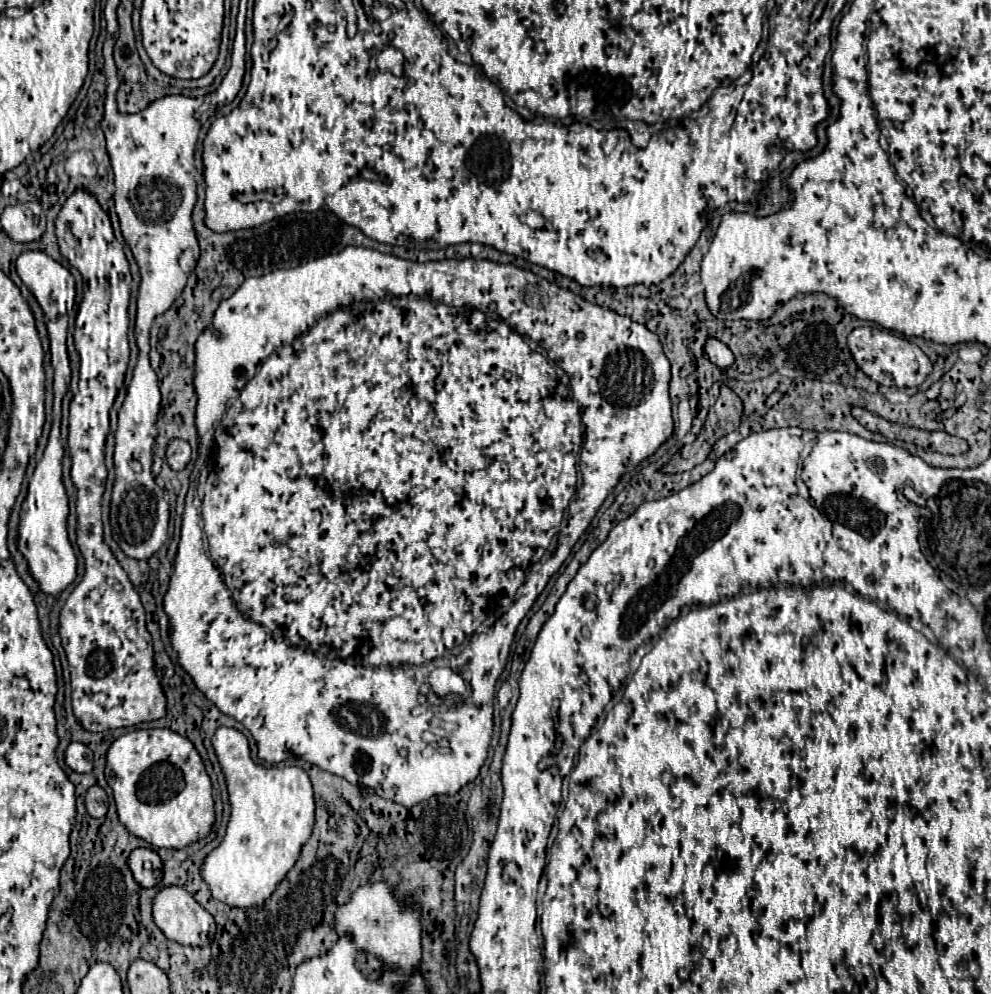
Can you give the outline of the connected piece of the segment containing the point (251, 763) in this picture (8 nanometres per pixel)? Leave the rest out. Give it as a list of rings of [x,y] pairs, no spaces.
[[[221,726],[213,736],[213,748],[227,780],[231,818],[223,842],[205,858],[201,876],[209,884],[209,890],[215,900],[235,908],[259,908],[275,892],[277,884],[285,878],[285,874],[293,868],[301,854],[301,848],[311,838],[311,830],[315,824],[315,800],[311,780],[307,772],[297,766],[265,768],[257,764],[251,756],[247,736],[235,728]]]

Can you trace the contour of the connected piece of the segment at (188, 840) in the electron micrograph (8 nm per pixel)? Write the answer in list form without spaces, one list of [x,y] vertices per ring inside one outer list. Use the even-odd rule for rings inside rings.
[[[161,728],[123,734],[107,752],[105,778],[113,788],[119,820],[137,838],[157,848],[181,850],[205,838],[213,828],[211,780],[195,746],[177,732]]]

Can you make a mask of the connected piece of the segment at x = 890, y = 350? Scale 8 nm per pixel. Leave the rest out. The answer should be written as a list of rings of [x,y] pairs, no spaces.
[[[859,326],[849,336],[849,350],[853,354],[853,360],[857,366],[877,384],[881,386],[897,386],[897,388],[915,388],[925,382],[925,378],[931,374],[931,360],[925,356],[925,352],[909,342],[907,338],[895,336],[889,330],[871,328],[871,326]]]

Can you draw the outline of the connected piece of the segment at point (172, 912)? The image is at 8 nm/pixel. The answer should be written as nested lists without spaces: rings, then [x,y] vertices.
[[[179,886],[159,890],[153,902],[153,918],[169,940],[183,946],[205,946],[203,934],[215,934],[213,916]]]

